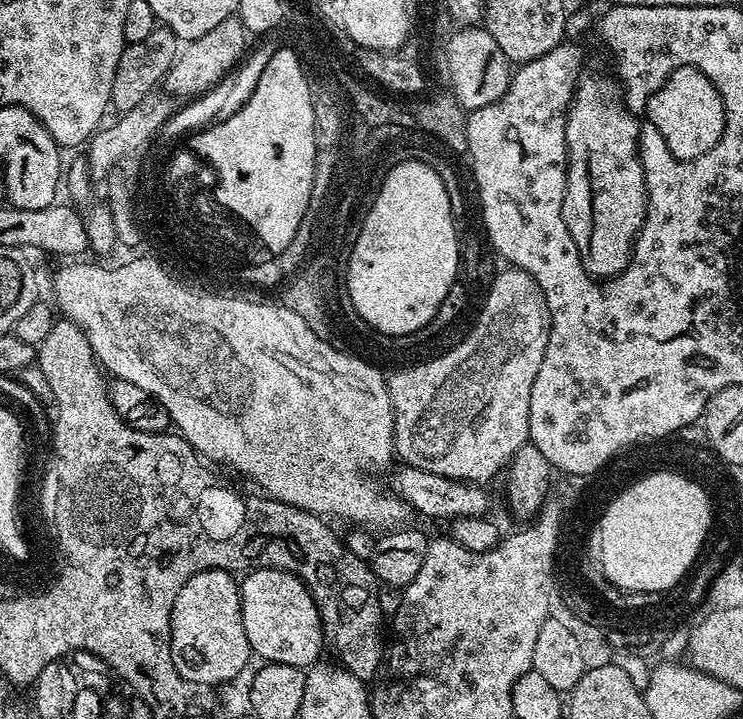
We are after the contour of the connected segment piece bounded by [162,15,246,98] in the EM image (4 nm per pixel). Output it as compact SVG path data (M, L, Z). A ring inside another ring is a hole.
M239 15L226 18L226 22L218 22L214 30L202 34L202 38L189 40L177 51L176 59L172 61L172 68L164 77L162 84L173 97L186 96L196 98L215 87L224 76L229 75L241 63L245 55L244 36L246 29Z

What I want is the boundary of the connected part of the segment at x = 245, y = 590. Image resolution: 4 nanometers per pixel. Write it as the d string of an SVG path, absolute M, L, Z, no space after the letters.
M267 566L257 567L245 576L248 577L241 579L239 586L249 649L255 655L257 652L264 662L302 669L315 665L320 651L326 648L326 641L324 626L320 623L320 605L314 602L304 581L295 572Z

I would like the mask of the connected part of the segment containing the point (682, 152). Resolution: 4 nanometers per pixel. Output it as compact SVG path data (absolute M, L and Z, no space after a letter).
M678 67L648 97L647 121L662 134L663 141L675 157L693 160L705 156L720 141L725 128L724 100L696 67Z

